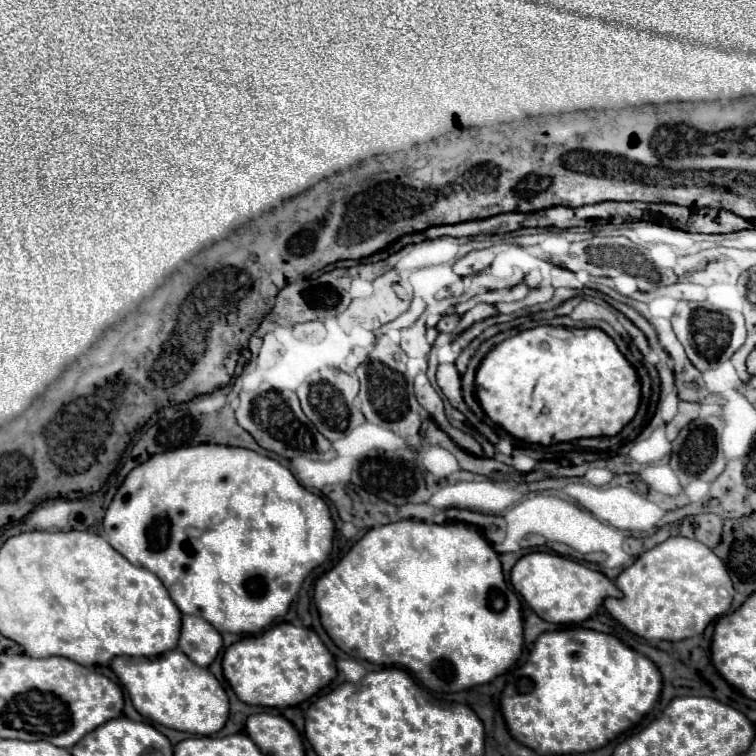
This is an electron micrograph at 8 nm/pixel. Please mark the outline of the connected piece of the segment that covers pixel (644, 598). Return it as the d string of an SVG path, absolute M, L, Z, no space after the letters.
M667 538L643 552L617 580L623 598L607 598L607 612L633 634L645 640L685 640L701 634L709 622L723 616L733 602L735 590L725 564L705 544L691 538Z

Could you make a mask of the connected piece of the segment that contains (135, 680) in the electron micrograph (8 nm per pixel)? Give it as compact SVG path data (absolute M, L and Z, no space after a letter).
M171 650L153 658L117 656L111 670L131 696L135 710L155 724L173 730L211 736L219 732L229 716L229 700L219 680L207 670L197 668L181 650Z

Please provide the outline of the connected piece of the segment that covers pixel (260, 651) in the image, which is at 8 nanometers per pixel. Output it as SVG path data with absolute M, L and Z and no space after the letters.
M280 622L261 634L233 642L223 654L223 674L245 704L287 708L315 696L337 676L337 670L335 658L311 628Z

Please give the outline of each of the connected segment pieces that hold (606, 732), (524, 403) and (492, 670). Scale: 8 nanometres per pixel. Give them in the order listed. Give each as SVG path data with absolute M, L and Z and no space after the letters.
M578 624L563 629L543 632L543 634L535 640L535 646L533 646L533 650L531 650L531 654L529 654L529 658L527 658L527 664L521 666L519 672L515 672L515 678L509 680L507 686L503 688L503 692L501 692L501 708L503 708L503 718L505 718L505 724L507 724L507 728L509 728L509 734L511 734L517 742L521 742L523 746L535 750L537 754L589 752L589 750L597 750L597 748L609 744L611 738L615 738L619 732L623 732L623 730L627 730L629 726L633 726L641 714L645 714L647 710L651 710L653 704L655 704L655 700L659 698L661 686L663 686L661 674L659 674L657 666L655 666L647 656L641 656L639 652L631 650L630 647L621 643L620 639L613 634L587 629L582 627L581 624Z
M537 326L493 346L477 368L475 394L485 414L511 436L533 444L557 444L591 436L615 436L637 412L641 384L635 370L599 328Z
M401 520L387 526L375 526L371 528L343 558L341 562L327 572L323 578L315 584L315 606L319 610L319 618L331 640L349 656L363 658L373 664L383 666L399 666L411 672L425 688L431 688L433 692L459 692L477 684L491 682L499 674L503 674L509 666L513 666L523 650L523 620L521 620L521 604L515 592L509 592L503 570L497 552L491 548L491 544L481 536L481 532L473 526L461 524L461 522L447 522L447 524L427 524L419 520Z

